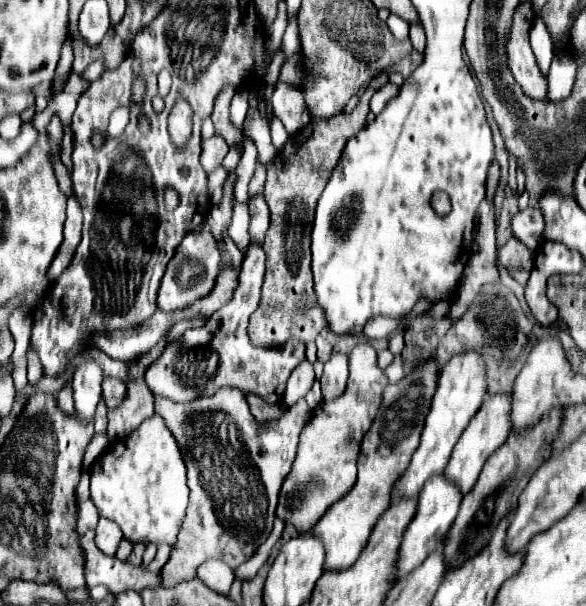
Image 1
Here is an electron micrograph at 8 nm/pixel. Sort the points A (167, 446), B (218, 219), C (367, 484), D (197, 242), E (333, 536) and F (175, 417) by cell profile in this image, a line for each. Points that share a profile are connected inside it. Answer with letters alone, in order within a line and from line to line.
A
B
C E
D
F

